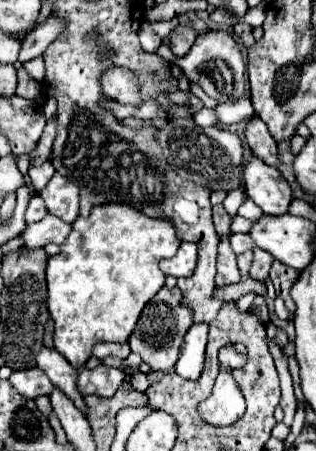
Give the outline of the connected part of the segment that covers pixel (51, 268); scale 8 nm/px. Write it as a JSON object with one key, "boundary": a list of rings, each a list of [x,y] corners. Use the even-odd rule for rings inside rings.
{"boundary":[[[97,205],[87,219],[77,217],[73,221],[73,231],[61,243],[61,253],[49,257],[47,263],[47,309],[55,321],[55,349],[73,365],[73,369],[83,369],[93,355],[93,345],[101,341],[127,343],[135,323],[147,305],[147,301],[163,287],[165,275],[159,269],[159,261],[173,257],[177,253],[179,239],[173,235],[173,225],[169,221],[157,221],[129,209],[129,205]]]}

